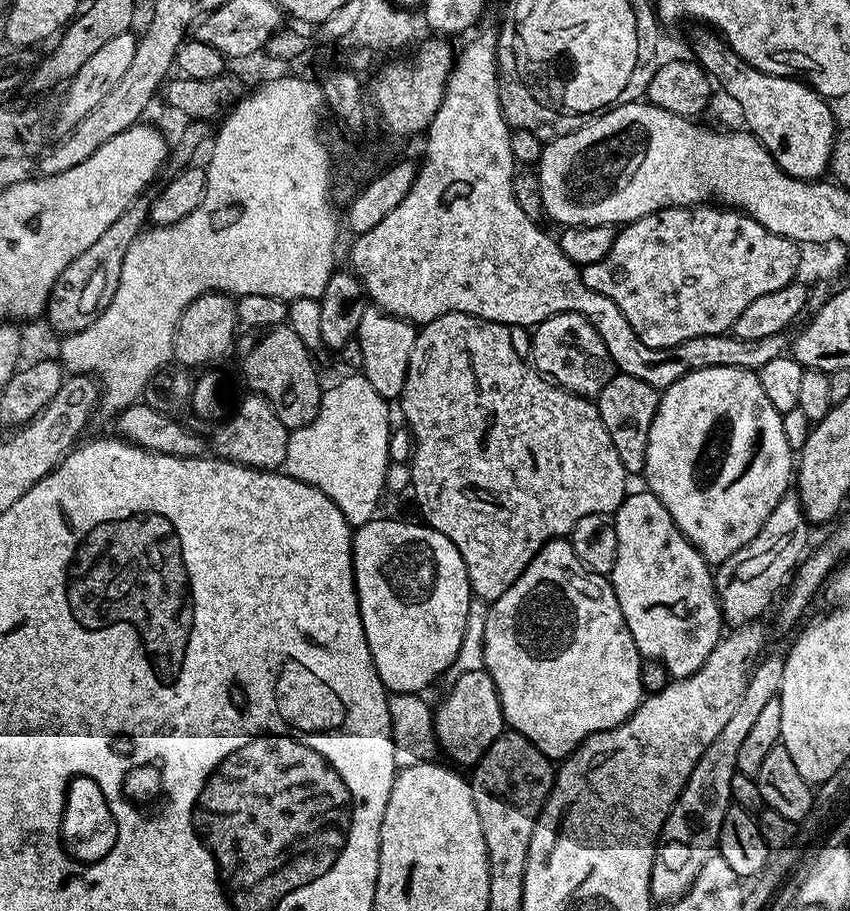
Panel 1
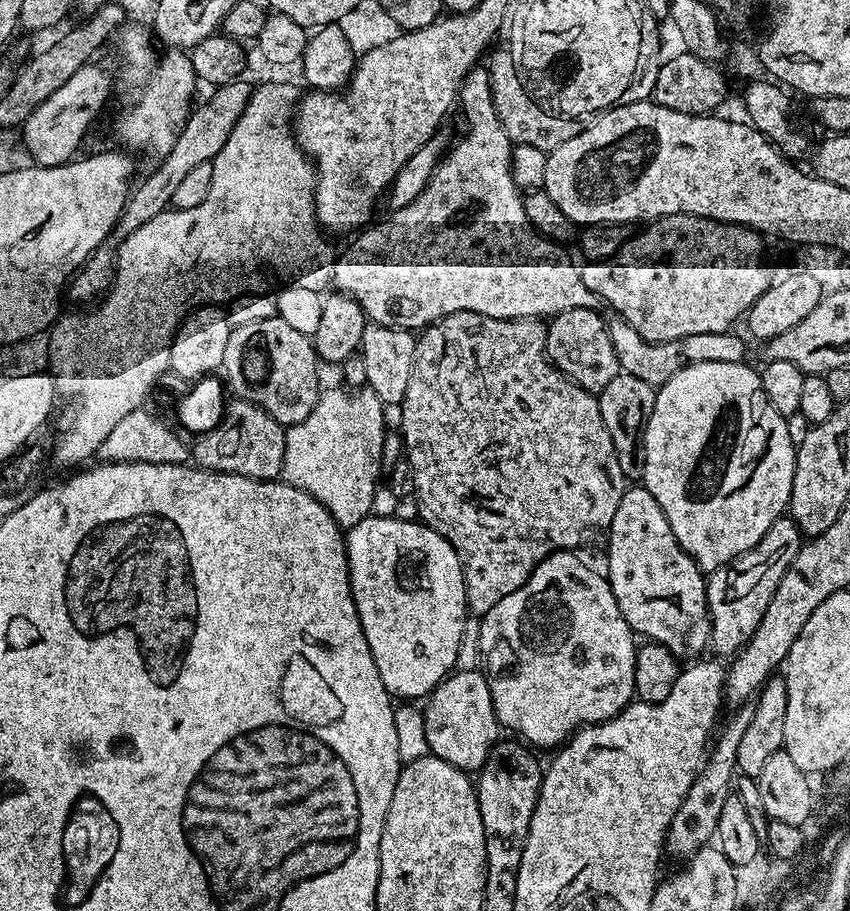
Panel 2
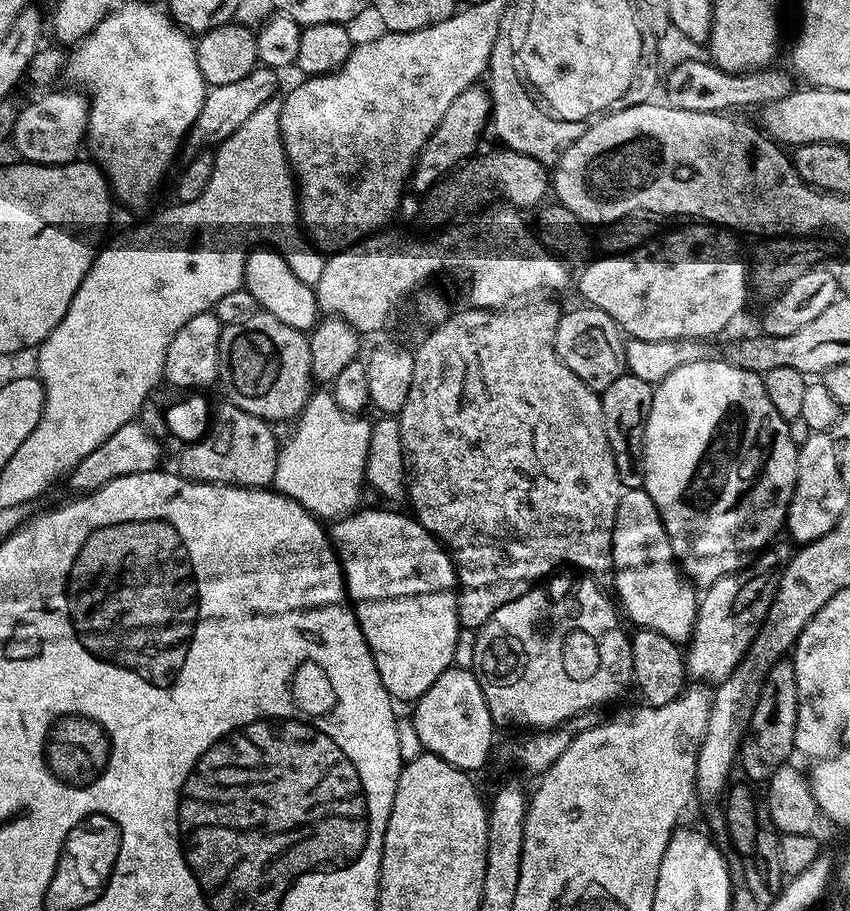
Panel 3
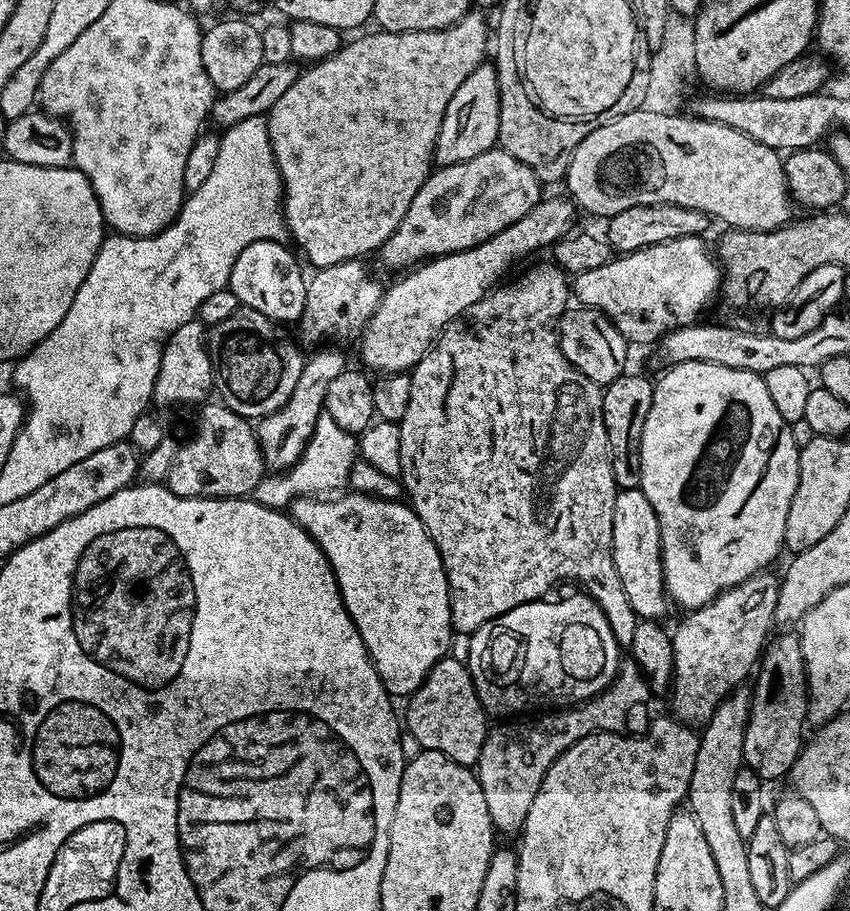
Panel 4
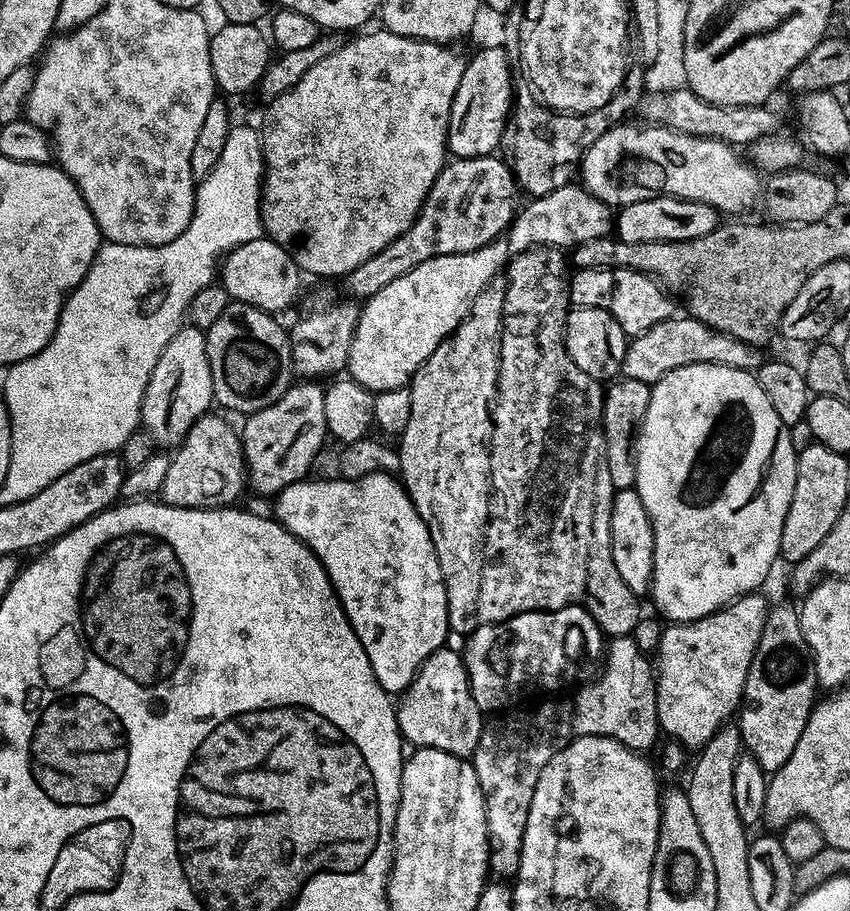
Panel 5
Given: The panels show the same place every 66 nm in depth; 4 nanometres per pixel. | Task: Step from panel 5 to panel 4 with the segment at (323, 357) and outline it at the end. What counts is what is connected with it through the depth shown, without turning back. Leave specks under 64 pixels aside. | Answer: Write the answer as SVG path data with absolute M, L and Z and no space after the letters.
M347 260L338 266L317 268L311 273L306 290L306 306L298 321L301 336L299 339L305 345L308 343L320 346L325 342L340 342L336 340L355 341L363 336L364 327L380 305L382 284L362 265L360 260Z

